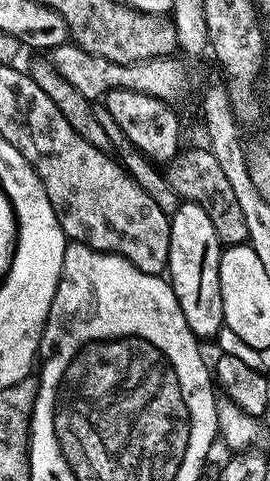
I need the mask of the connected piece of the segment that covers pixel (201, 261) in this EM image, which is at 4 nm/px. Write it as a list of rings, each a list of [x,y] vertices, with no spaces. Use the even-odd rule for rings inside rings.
[[[185,201],[177,204],[178,212],[173,212],[170,221],[170,265],[168,268],[168,282],[176,293],[176,301],[184,313],[184,321],[188,321],[188,329],[198,336],[199,340],[213,340],[224,326],[224,301],[220,297],[220,257],[224,250],[216,237],[216,229],[212,229],[212,217],[200,209],[198,203]]]

